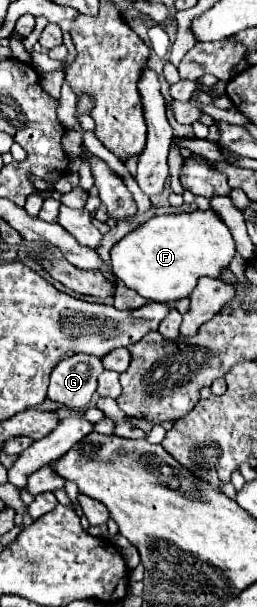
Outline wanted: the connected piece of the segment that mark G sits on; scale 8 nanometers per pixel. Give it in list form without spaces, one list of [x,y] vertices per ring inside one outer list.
[[[74,354],[62,360],[50,374],[48,398],[62,402],[68,408],[86,410],[102,370],[104,366],[96,356]]]

